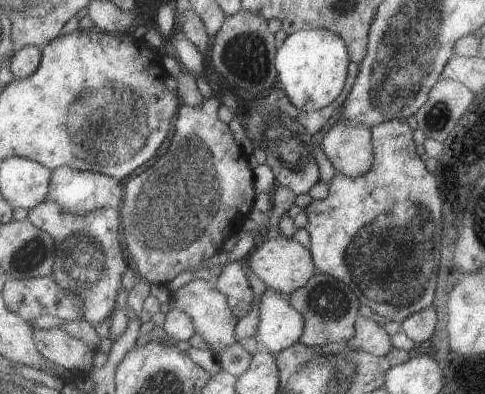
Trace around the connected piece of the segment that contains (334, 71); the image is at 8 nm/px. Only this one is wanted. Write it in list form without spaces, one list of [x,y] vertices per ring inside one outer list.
[[[323,29],[300,30],[289,34],[275,57],[280,88],[299,112],[312,112],[333,102],[343,89],[350,63],[343,41]]]

